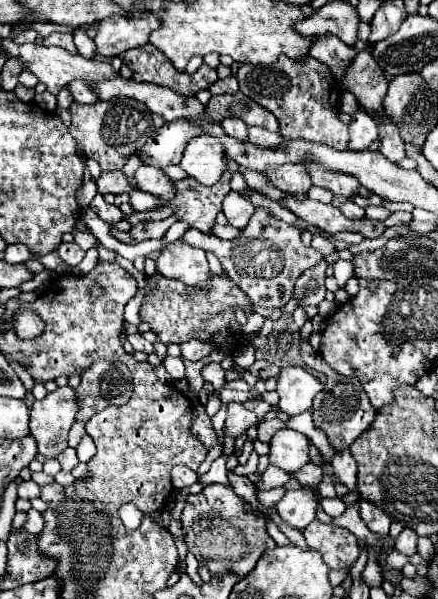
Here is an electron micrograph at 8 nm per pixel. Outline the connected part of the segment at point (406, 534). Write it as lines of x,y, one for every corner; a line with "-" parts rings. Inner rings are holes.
404,529
404,531
398,535
398,539
394,541
394,549
396,549
398,553
404,553
404,555
412,557
412,555
416,553
416,539
418,539
418,535
416,535
414,531

